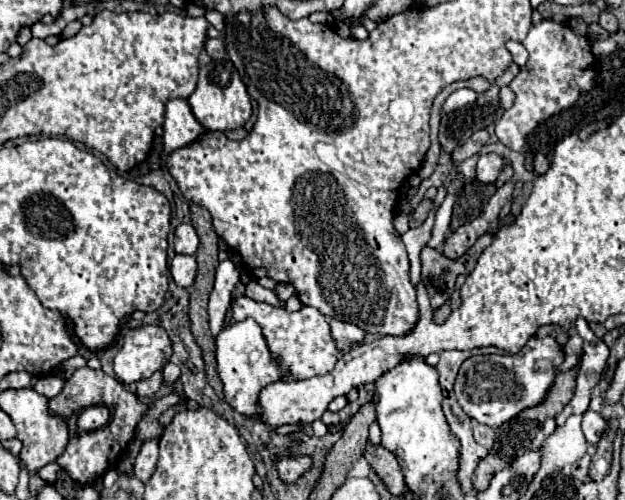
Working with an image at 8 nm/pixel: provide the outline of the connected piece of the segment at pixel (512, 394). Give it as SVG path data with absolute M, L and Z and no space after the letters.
M535 334L518 354L486 354L470 356L458 372L454 394L462 410L476 422L498 428L510 418L518 416L530 406L538 406L546 398L558 368L562 366L566 354L556 338L546 336L539 339Z

